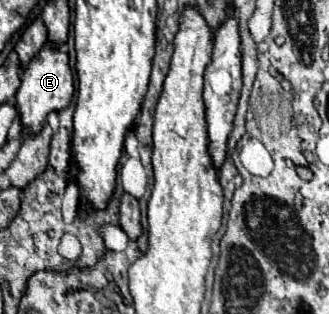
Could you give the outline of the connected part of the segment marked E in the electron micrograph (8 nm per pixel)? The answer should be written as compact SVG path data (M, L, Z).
M46 42L42 52L38 52L38 56L34 56L34 60L28 64L28 68L20 74L20 82L22 84L16 92L16 108L20 114L20 122L22 122L24 134L36 136L44 128L48 114L64 110L70 104L70 98L74 94L68 54L60 52L50 42Z

